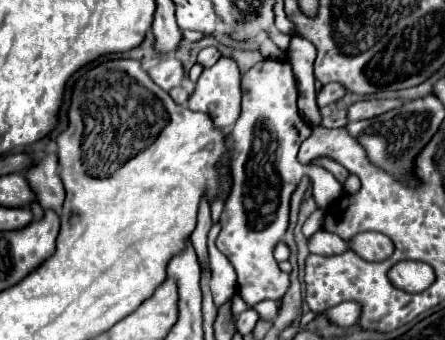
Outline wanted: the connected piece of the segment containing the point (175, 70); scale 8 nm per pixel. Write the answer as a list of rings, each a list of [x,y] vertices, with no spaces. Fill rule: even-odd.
[[[165,58],[165,60],[159,60],[155,66],[151,66],[149,70],[149,76],[151,76],[151,80],[157,84],[157,86],[161,86],[165,92],[169,92],[171,88],[175,88],[175,86],[181,86],[181,80],[183,80],[183,76],[185,76],[185,72],[183,72],[183,66],[181,66],[181,62],[177,60],[177,58]]]

